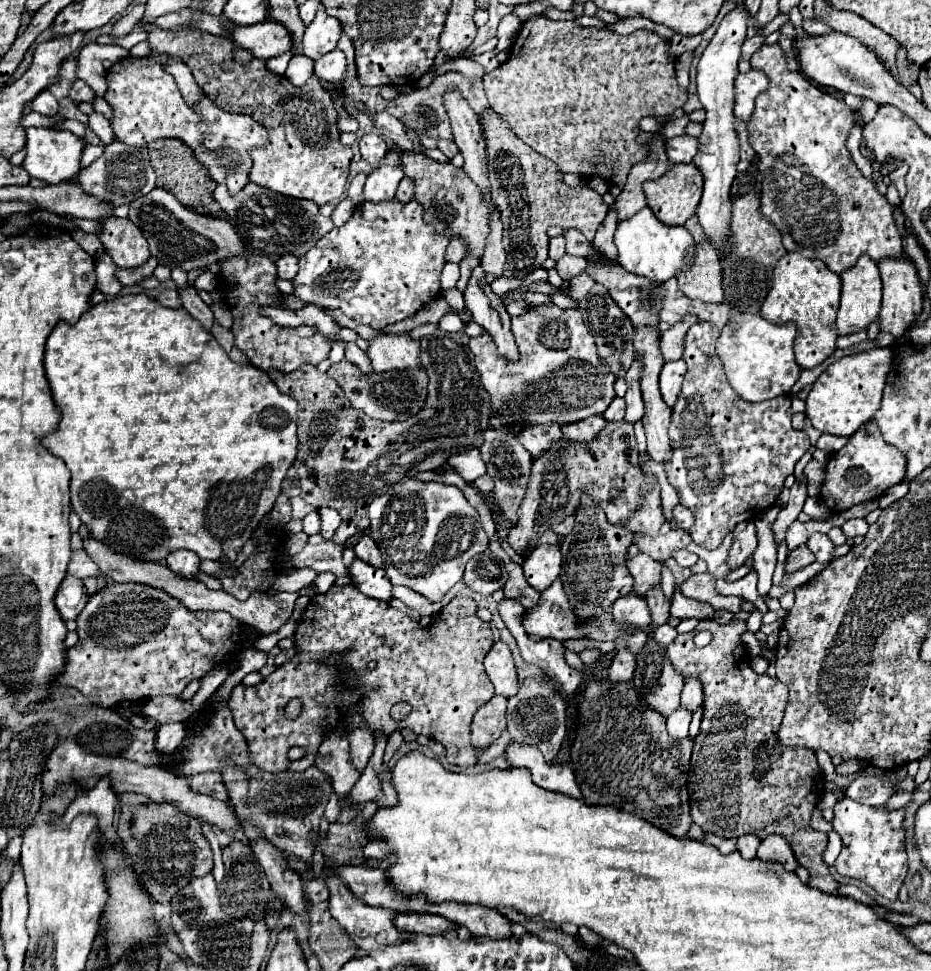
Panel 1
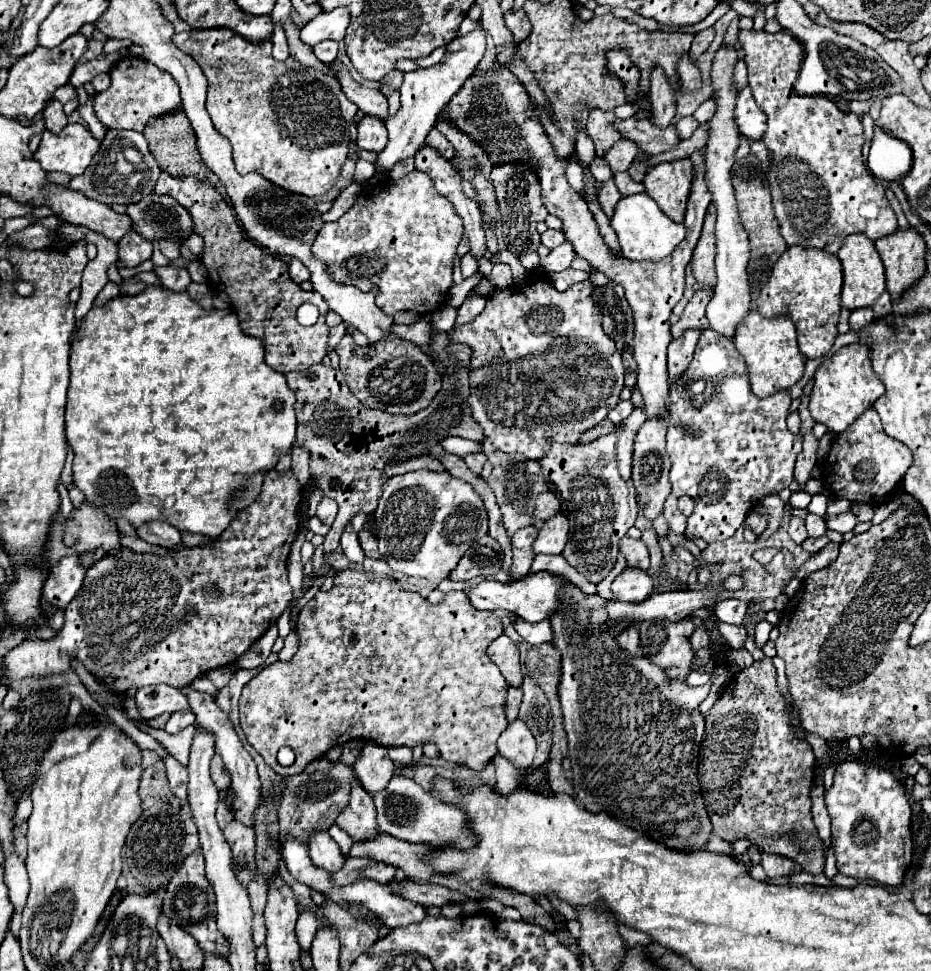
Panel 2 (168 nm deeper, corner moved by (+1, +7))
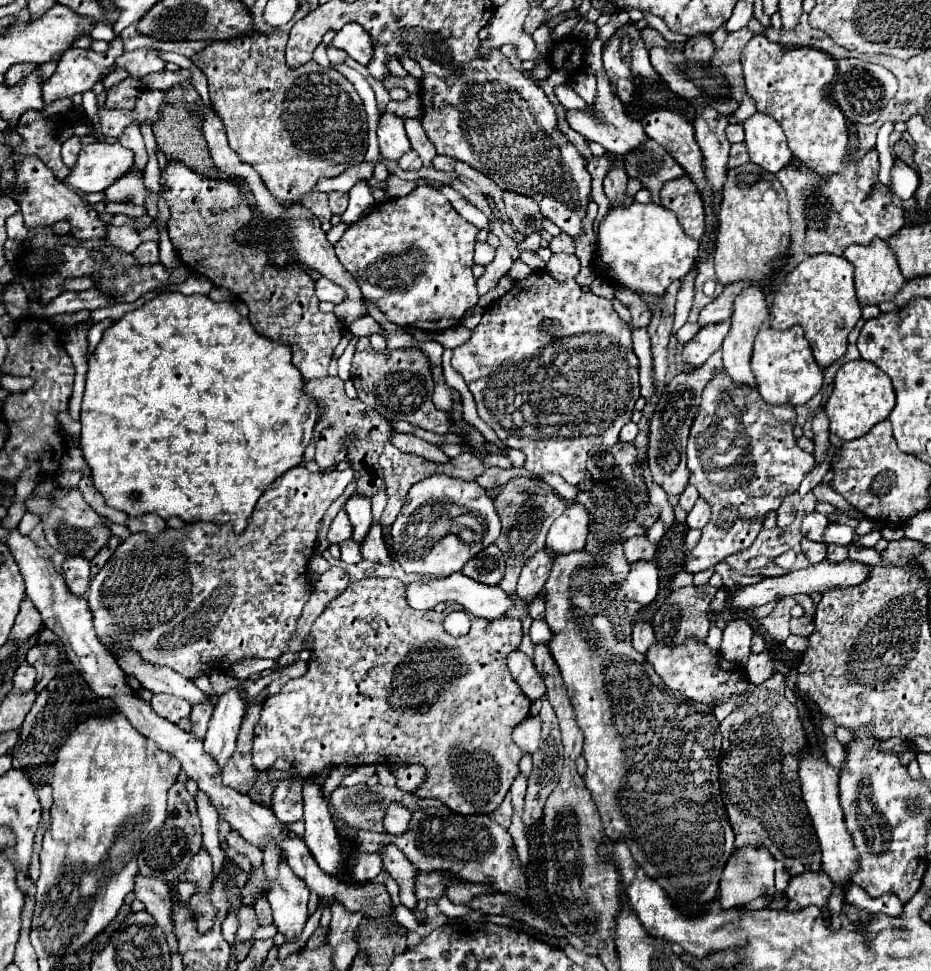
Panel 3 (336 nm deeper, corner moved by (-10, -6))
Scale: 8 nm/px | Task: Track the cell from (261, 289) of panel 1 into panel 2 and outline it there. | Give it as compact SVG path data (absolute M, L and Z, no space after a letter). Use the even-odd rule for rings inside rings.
M161 172L155 184L155 192L167 192L193 216L193 228L205 240L201 262L209 270L209 278L213 280L213 284L223 284L223 290L229 296L229 304L239 318L241 330L247 336L259 338L263 342L265 362L273 370L281 374L305 370L327 356L329 326L325 324L325 314L329 306L325 304L323 296L317 296L317 292L301 290L289 278L285 262L281 262L273 254L267 254L261 246L245 238L231 206L227 206L227 202L209 182L197 182L195 178L179 180ZM303 302L315 304L321 312L319 320L313 326L301 326L295 318L295 312Z

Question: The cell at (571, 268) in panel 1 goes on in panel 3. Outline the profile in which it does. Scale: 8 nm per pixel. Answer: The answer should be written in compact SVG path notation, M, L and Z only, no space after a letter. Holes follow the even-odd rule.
M558 253L558 255L552 255L552 257L550 257L550 261L546 263L546 271L548 271L556 281L566 281L566 279L572 279L572 277L578 275L580 263L578 263L578 257L576 257L576 255Z

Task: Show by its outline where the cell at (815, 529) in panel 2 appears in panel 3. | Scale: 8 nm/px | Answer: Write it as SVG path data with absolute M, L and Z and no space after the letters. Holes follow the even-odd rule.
M814 511L814 513L808 513L802 523L800 523L800 531L804 537L808 537L810 541L820 541L820 537L824 535L824 529L828 527L828 519L826 515Z

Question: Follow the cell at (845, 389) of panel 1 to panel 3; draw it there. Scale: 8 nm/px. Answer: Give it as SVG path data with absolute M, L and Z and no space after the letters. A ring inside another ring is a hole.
M864 359L848 361L840 367L834 379L834 391L826 403L826 415L830 417L830 433L842 441L858 439L862 433L868 433L876 423L884 421L894 409L894 387L890 377Z

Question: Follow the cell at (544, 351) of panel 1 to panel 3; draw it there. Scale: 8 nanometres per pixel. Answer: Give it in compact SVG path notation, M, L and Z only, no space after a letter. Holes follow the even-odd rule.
M534 271L530 277L514 281L512 289L506 295L502 295L490 307L484 309L482 321L480 321L478 327L472 329L470 339L454 349L452 367L464 377L468 389L472 391L480 419L486 425L490 425L496 431L496 435L510 449L520 449L520 451L526 453L526 465L524 467L528 471L536 473L536 475L542 475L542 473L548 473L548 471L560 473L570 485L578 485L580 481L586 479L586 475L588 475L586 459L588 459L588 451L592 447L596 447L596 445L614 445L618 441L620 429L632 419L634 403L640 397L638 357L634 355L634 349L632 349L632 331L630 331L630 327L618 317L618 313L614 311L614 307L612 307L612 303L608 299L602 299L602 297L594 295L592 291L584 293L574 279L558 283L556 279L548 277L546 271Z

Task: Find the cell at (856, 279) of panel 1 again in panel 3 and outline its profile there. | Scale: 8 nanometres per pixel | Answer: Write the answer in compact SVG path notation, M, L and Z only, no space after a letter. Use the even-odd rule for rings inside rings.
M874 237L870 245L852 245L844 251L842 255L844 259L848 259L852 265L854 265L854 281L856 281L856 293L858 293L858 301L862 307L866 305L880 305L884 301L892 301L896 297L896 293L902 289L904 285L904 275L898 267L898 261L896 261L896 255L894 251L890 249L890 245L880 239L880 237Z

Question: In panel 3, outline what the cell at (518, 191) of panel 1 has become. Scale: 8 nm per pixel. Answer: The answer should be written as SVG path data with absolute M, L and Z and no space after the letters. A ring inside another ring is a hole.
M506 191L504 193L504 203L506 203L506 213L512 219L512 225L520 233L530 235L530 233L536 233L536 231L542 229L542 219L544 217L542 217L538 205L530 197Z

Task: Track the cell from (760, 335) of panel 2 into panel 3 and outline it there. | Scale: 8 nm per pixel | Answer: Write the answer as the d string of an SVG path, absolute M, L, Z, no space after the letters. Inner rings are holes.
M790 327L786 331L762 329L754 341L752 369L758 381L758 393L768 405L804 405L822 387L822 369L818 367L800 327Z

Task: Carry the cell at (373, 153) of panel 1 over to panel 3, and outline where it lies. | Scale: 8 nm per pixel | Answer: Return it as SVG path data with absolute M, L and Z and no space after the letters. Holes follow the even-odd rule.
M388 111L382 113L378 123L378 143L386 161L400 159L410 149L408 135L404 131L404 119Z

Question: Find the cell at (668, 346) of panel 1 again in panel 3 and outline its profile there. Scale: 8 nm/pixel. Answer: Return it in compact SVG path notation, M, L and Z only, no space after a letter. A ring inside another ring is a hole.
M736 281L732 285L726 285L724 291L714 297L712 303L708 303L702 311L700 311L700 325L708 325L714 321L724 321L732 315L732 307L734 307L734 299L736 295L740 295L746 287L750 287L750 281Z

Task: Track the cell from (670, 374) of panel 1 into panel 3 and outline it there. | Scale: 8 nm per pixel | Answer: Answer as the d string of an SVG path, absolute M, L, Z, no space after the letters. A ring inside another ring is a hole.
M730 319L726 321L718 321L718 323L710 323L704 325L694 337L692 341L688 341L684 345L684 357L690 365L700 367L716 349L720 349L724 337L730 331Z

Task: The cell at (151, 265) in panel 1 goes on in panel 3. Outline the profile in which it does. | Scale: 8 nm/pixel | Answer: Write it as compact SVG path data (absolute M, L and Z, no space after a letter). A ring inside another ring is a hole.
M144 241L136 251L134 251L136 261L144 263L156 263L158 261L158 243L156 241Z

